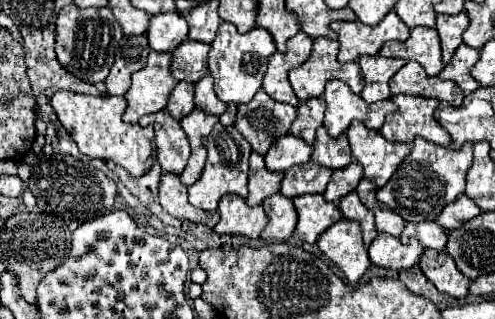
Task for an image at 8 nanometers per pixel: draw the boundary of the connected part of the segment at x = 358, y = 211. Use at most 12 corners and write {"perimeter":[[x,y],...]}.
{"perimeter":[[349,193],[337,203],[341,215],[359,221],[365,245],[377,237],[371,211]]}

